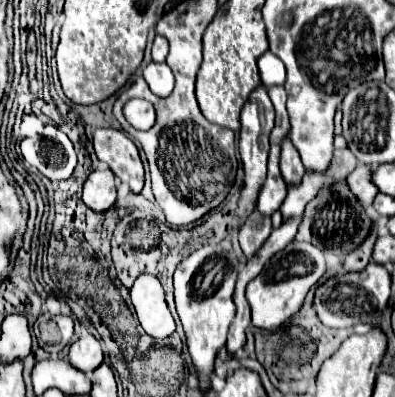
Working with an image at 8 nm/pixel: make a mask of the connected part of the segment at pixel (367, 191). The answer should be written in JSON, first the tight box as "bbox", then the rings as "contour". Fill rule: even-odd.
{"bbox":[348,165,378,207],"contour":[[[358,165],[350,175],[348,175],[348,185],[352,189],[352,193],[362,201],[364,207],[370,207],[378,187],[372,181],[372,169],[368,165]]]}

